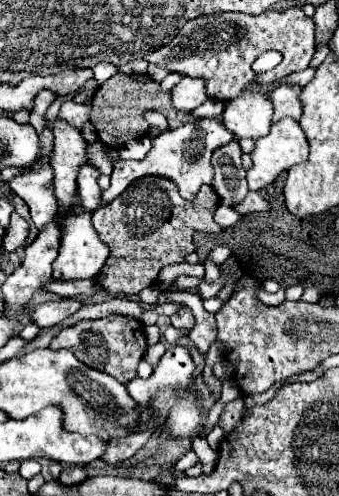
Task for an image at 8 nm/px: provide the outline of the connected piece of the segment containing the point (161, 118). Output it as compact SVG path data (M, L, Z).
M145 111L145 113L143 113L143 119L145 119L149 125L157 125L159 129L167 127L167 119L165 119L165 115L159 113L159 111Z

